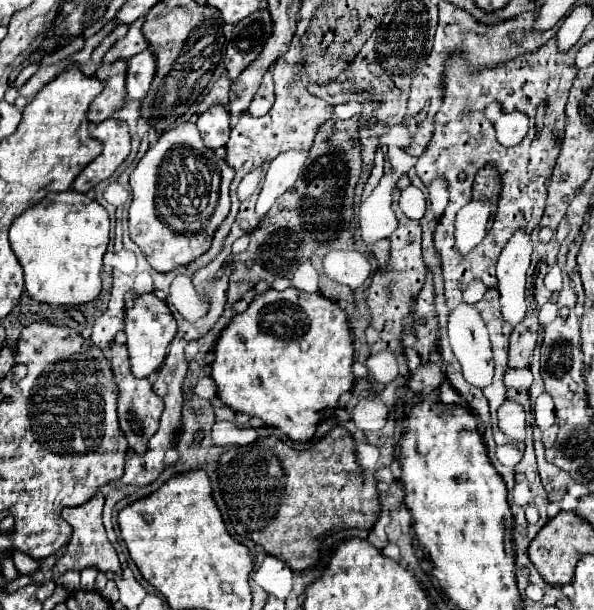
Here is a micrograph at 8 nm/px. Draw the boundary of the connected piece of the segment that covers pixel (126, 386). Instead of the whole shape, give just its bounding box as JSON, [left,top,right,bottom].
[108,340,164,454]

